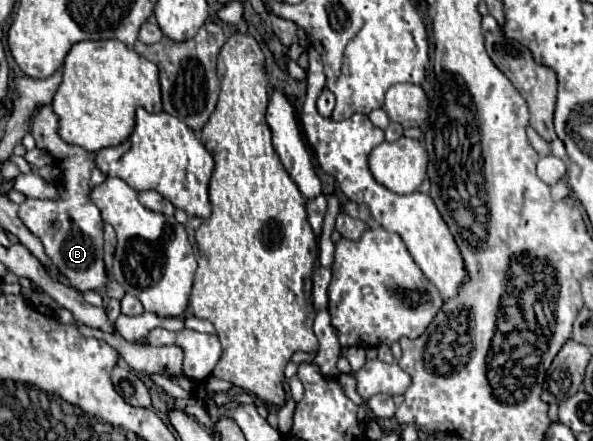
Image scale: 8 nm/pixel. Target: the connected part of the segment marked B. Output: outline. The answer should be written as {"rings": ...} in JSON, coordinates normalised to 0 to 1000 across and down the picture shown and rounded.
{"rings":[[[78,238],[57,261],[54,270],[54,306],[61,315],[64,338],[84,342],[101,370],[108,370],[108,401],[98,410],[101,424],[101,451],[98,456],[67,456],[67,451],[44,451],[34,465],[34,497],[47,515],[51,528],[57,528],[71,556],[84,592],[101,610],[101,619],[118,637],[125,655],[135,664],[145,664],[152,655],[172,655],[179,646],[179,610],[172,587],[172,492],[165,469],[145,451],[145,433],[152,433],[155,420],[172,415],[179,406],[172,388],[165,388],[159,370],[159,347],[142,342],[138,333],[115,329],[98,306],[98,265],[91,261],[88,243]]]}

